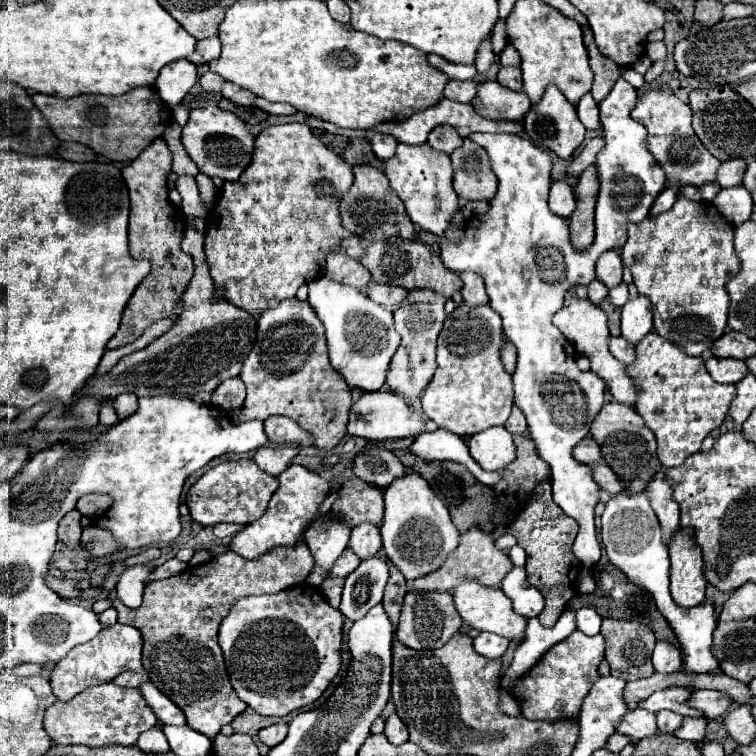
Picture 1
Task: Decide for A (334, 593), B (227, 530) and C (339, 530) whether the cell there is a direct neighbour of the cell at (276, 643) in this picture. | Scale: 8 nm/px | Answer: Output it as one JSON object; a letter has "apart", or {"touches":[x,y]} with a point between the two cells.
{"A":{"touches":[326,599]},"B":"apart","C":{"touches":[312,584]}}

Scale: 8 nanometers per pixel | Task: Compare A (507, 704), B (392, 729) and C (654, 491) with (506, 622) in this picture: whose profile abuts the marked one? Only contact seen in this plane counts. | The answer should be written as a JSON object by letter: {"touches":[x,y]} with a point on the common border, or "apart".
{"A":"apart","B":"apart","C":"apart"}

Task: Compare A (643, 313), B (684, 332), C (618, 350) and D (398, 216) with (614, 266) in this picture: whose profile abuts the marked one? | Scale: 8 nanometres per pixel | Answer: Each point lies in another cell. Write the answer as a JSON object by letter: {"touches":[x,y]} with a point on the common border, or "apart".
{"A":"apart","B":{"touches":[621,258]},"C":"apart","D":"apart"}

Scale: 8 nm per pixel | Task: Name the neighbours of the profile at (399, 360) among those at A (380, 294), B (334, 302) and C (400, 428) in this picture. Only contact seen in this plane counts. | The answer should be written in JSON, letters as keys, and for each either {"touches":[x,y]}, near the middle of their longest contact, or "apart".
{"A":{"touches":[401,302]},"B":{"touches":[396,347]},"C":{"touches":[403,399]}}

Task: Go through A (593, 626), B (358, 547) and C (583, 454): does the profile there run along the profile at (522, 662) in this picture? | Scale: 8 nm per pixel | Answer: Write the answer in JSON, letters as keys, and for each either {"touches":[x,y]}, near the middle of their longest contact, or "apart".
{"A":{"touches":[575,619]},"B":"apart","C":"apart"}

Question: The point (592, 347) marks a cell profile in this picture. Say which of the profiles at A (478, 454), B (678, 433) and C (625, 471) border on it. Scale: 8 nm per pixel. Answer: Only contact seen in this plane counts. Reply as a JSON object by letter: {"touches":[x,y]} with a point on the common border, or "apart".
{"A":"apart","B":{"touches":[634,383]},"C":{"touches":[623,403]}}

